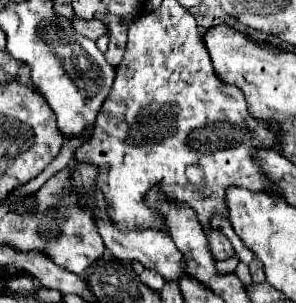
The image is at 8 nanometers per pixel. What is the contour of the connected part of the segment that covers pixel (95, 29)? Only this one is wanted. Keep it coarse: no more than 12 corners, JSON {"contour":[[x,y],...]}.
{"contour":[[73,16],[71,26],[81,36],[97,40],[107,34],[101,20]]}

